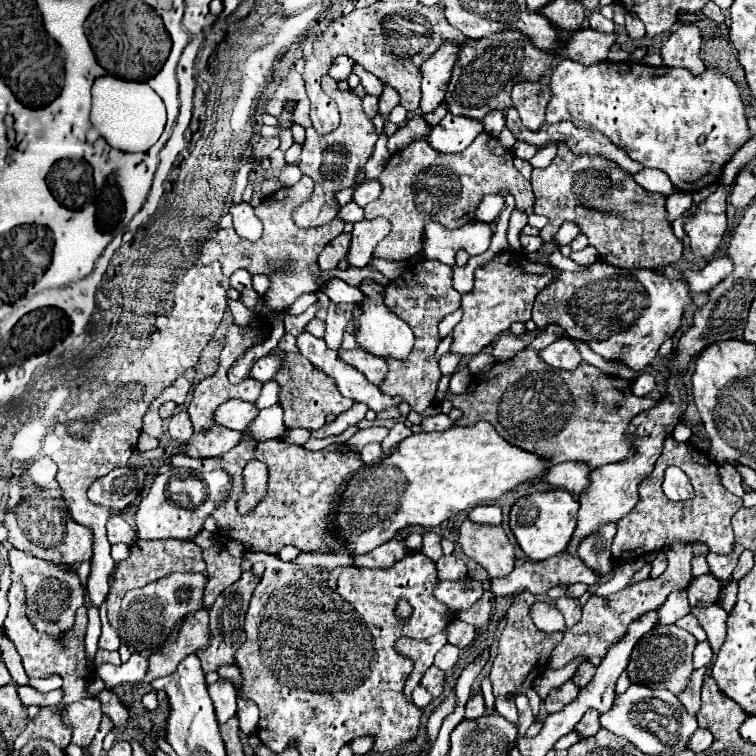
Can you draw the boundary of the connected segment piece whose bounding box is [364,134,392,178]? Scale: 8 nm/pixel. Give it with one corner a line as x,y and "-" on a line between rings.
380,134
380,140
376,142
376,148
374,148
372,156
368,158
368,162
366,162
366,166
364,166
366,178
378,178
380,172
384,170
384,166
388,164
388,158
390,158
392,154
390,154
388,148
386,148
386,140
388,140
386,134

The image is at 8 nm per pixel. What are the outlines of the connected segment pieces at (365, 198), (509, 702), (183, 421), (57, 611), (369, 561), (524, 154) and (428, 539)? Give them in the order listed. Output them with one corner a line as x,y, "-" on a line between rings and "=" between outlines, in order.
366,180
364,184
360,184
360,186
356,188
354,200
360,202
360,206
366,206
368,202
372,202
372,200
376,200
376,198
380,196
380,190
382,190
380,180
=
500,696
496,698
495,710
507,720
516,723
518,721
518,710
512,696
=
182,410
178,414
174,414
168,422
168,432
172,438
180,440
180,442
188,442
192,436
192,422
188,418
188,412
=
16,548
10,550
10,568
12,568
12,574
16,578
20,578
26,586
28,618
32,620
36,630
50,634
50,636
60,636
62,632
66,632
74,626
76,608
84,604
84,590
80,586
76,572
66,572
52,562
34,558
=
392,539
392,542
386,542
375,548
370,554
356,556
356,564
364,568
390,568
398,558
406,556
406,546
402,540
=
516,142
514,146
512,146
513,155
516,158
524,158
524,160
530,160
534,154
536,154
536,146
532,146
532,144
526,144
526,142
=
424,532
422,534
422,554
426,554
430,560
438,560
442,556
442,546
440,546
440,536
436,532

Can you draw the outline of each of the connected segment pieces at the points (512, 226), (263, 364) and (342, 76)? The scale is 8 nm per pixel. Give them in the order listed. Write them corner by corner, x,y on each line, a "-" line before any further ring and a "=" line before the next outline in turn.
516,208
511,213
507,231
507,238
513,252
520,252
522,249
519,234
522,228
527,224
527,218
528,217
525,212
521,212
=
262,356
260,360
256,360
250,376
252,376
254,380
258,380
258,382
264,384
264,382
272,380
272,376
278,372
280,366
282,366
282,360
276,360
276,358
272,360
270,356
=
338,56
330,68
330,76
334,80
346,80
352,74
352,66
354,62
348,56

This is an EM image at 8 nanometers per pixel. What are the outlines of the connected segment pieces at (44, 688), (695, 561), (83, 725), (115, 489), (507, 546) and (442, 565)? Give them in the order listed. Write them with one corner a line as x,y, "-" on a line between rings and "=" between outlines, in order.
54,675
45,679
29,679
28,685
42,693
47,693
61,688
62,682
60,676
=
706,554
694,556
694,558
692,558
691,560
691,564
693,577
708,574
708,562
706,562
=
84,698
80,702
66,706
62,716
64,716
64,722
68,722
74,730
72,742
86,748
94,740
94,734
102,720
100,702
96,698
=
116,468
104,478
98,478
88,488
88,500
100,506
110,508
112,512
122,512
132,500
140,498
140,490
144,488
146,474
140,468
=
466,518
460,526
458,546
468,558
484,566
492,578
506,576
514,568
514,546
502,526
482,526
=
442,556
436,562
436,568
440,580
462,580
468,574
464,560
458,556

